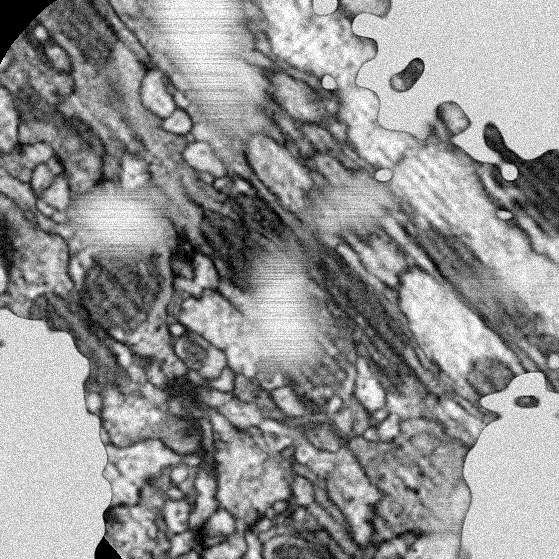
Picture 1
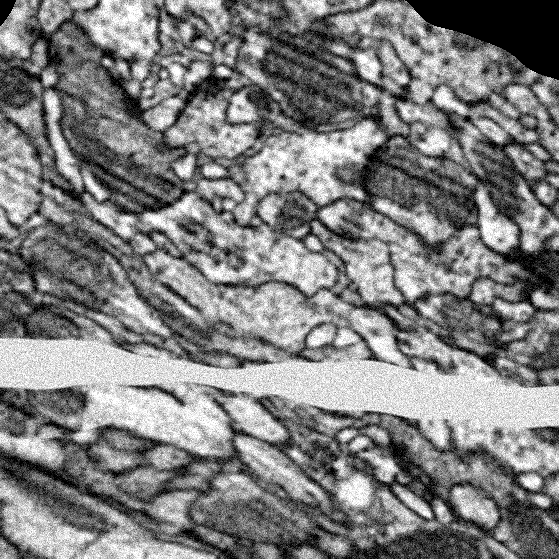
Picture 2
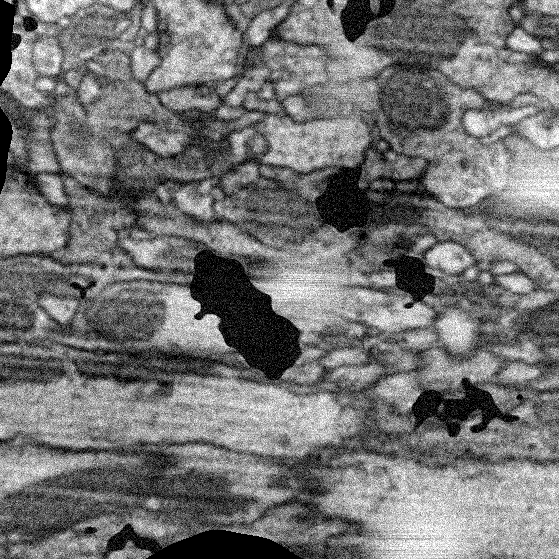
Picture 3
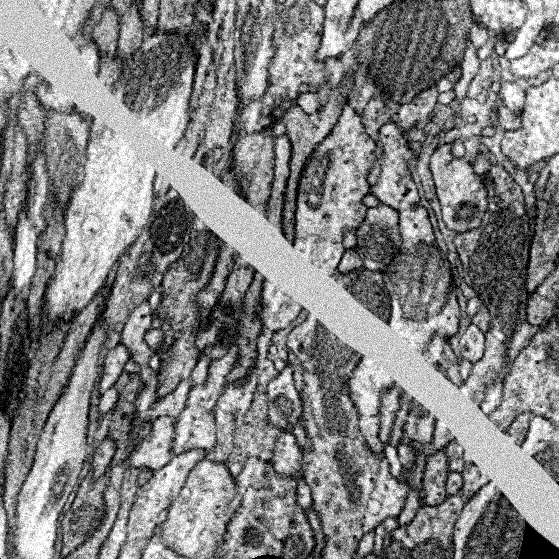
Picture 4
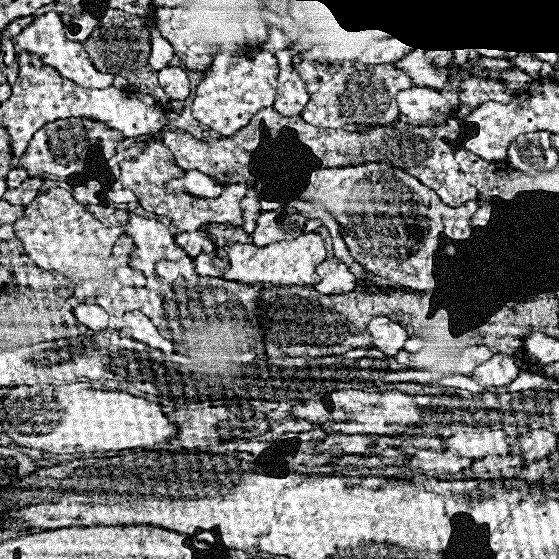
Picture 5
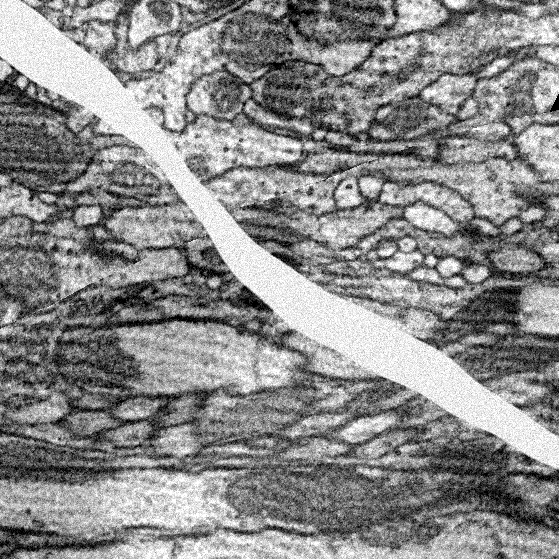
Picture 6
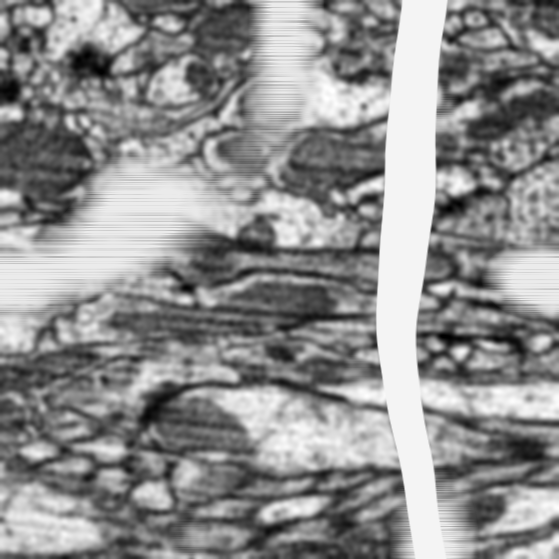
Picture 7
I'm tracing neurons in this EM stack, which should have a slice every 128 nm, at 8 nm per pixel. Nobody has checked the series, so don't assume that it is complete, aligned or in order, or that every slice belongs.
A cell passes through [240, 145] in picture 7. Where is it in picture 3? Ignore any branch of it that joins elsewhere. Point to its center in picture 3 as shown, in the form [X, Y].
[312, 104]

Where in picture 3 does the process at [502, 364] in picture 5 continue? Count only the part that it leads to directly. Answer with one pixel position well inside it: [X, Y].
[516, 284]

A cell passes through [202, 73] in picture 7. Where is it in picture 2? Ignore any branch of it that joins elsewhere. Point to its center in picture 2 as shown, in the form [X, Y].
[252, 105]

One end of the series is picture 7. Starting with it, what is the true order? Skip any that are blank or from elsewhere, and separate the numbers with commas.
7, 4, 6, 2, 3, 1, 5

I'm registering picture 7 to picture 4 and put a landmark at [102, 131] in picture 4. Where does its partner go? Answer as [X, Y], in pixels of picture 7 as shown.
[210, 439]

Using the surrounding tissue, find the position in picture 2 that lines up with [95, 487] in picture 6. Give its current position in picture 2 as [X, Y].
[52, 523]

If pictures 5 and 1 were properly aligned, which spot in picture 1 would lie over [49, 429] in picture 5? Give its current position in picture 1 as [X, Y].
[503, 379]

